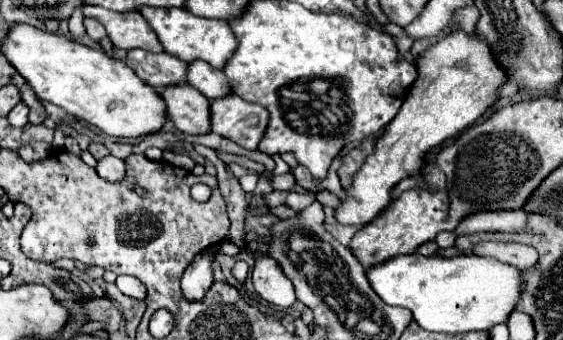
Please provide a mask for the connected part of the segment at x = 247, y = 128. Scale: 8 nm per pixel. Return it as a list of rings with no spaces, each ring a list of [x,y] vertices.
[[[228,95],[220,101],[212,101],[212,131],[226,137],[244,149],[258,149],[268,125],[268,111],[260,105],[248,103],[238,95]]]

